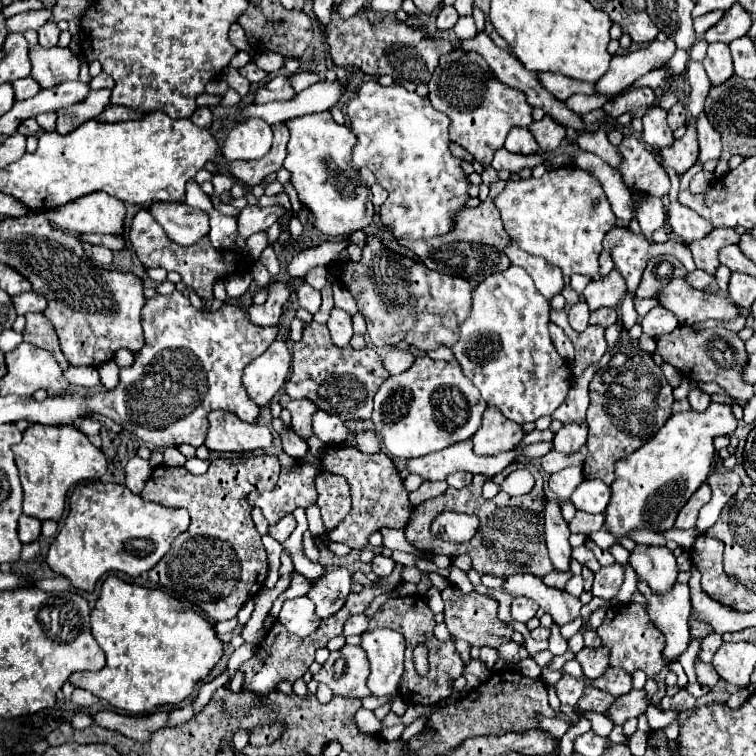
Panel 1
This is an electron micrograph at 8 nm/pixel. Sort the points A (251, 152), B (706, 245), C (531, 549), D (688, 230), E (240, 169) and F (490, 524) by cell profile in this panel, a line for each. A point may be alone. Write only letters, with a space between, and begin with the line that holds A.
A
B
C F
D
E

